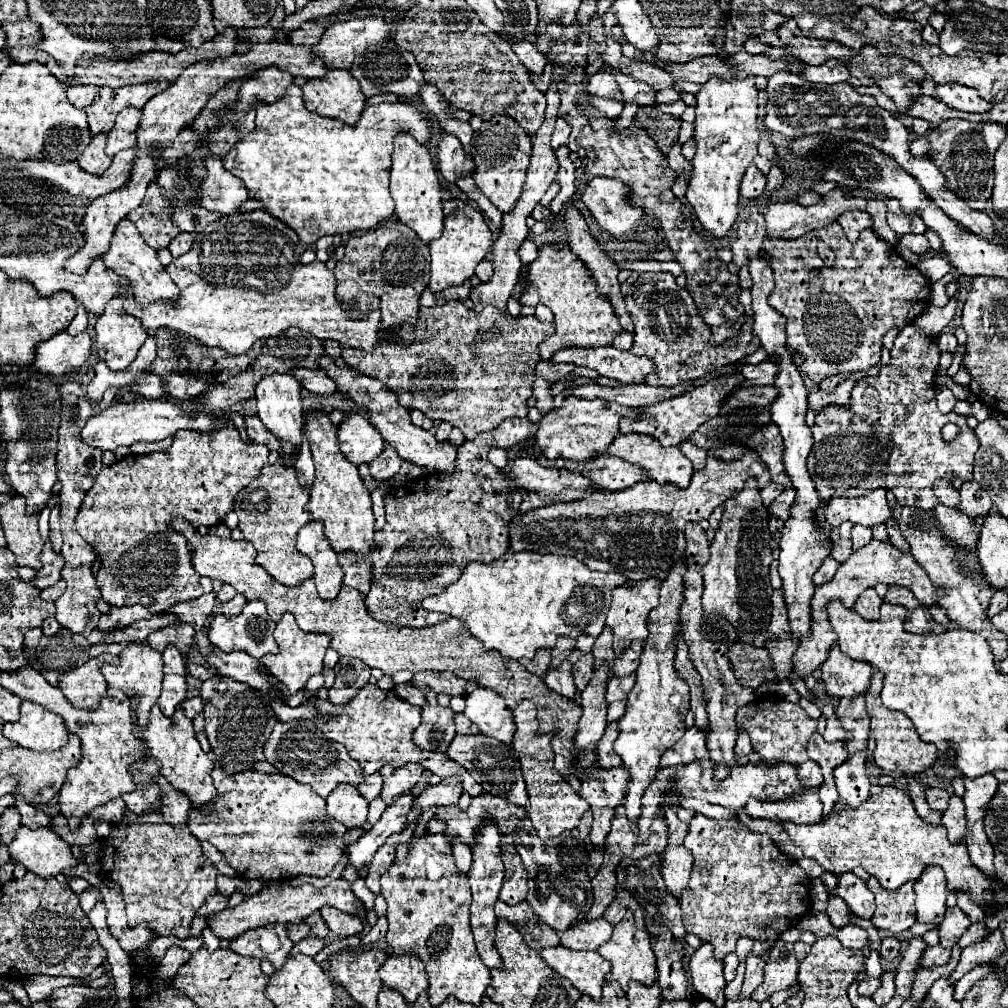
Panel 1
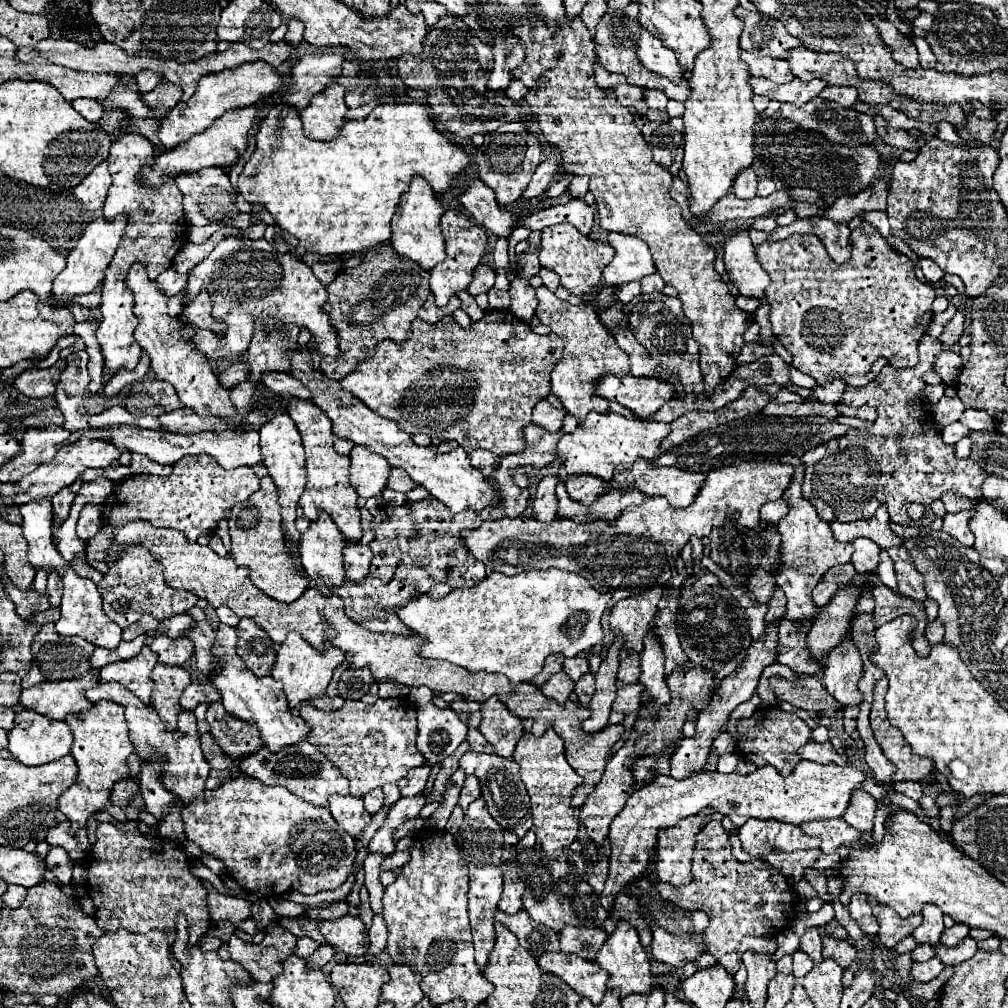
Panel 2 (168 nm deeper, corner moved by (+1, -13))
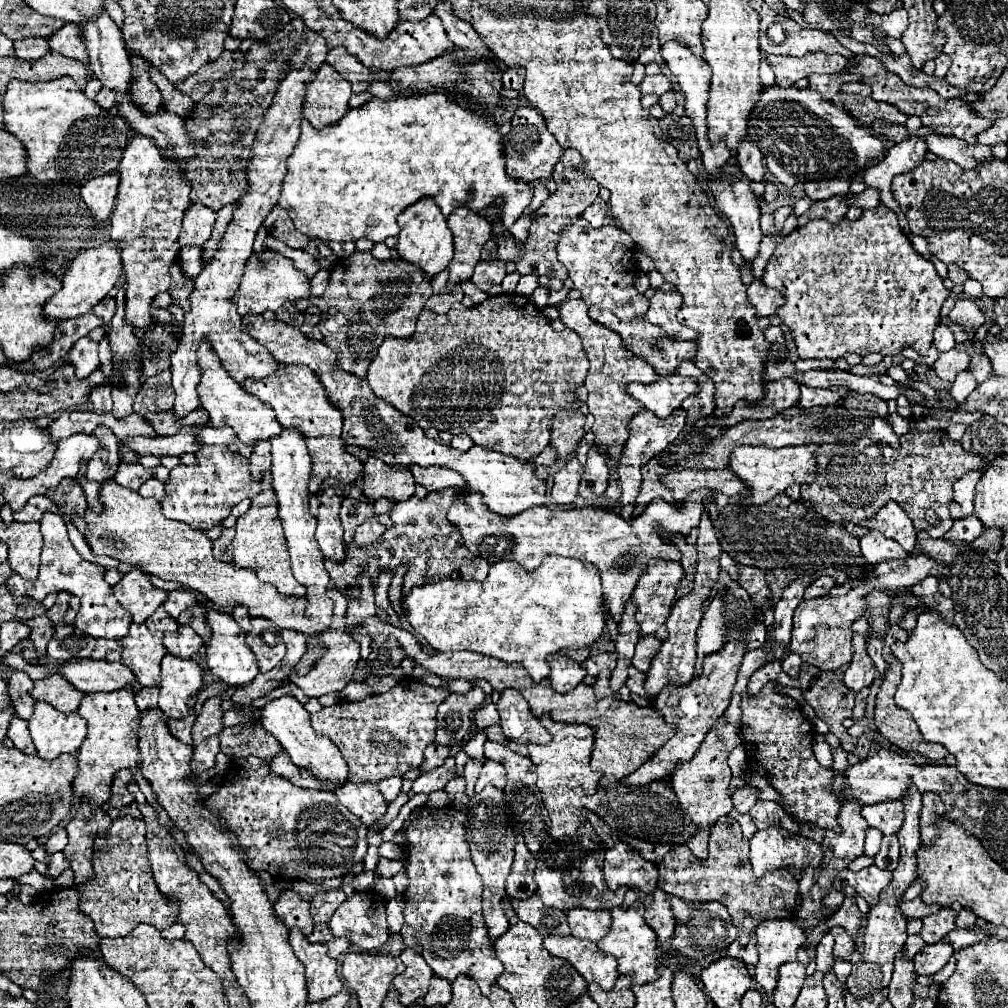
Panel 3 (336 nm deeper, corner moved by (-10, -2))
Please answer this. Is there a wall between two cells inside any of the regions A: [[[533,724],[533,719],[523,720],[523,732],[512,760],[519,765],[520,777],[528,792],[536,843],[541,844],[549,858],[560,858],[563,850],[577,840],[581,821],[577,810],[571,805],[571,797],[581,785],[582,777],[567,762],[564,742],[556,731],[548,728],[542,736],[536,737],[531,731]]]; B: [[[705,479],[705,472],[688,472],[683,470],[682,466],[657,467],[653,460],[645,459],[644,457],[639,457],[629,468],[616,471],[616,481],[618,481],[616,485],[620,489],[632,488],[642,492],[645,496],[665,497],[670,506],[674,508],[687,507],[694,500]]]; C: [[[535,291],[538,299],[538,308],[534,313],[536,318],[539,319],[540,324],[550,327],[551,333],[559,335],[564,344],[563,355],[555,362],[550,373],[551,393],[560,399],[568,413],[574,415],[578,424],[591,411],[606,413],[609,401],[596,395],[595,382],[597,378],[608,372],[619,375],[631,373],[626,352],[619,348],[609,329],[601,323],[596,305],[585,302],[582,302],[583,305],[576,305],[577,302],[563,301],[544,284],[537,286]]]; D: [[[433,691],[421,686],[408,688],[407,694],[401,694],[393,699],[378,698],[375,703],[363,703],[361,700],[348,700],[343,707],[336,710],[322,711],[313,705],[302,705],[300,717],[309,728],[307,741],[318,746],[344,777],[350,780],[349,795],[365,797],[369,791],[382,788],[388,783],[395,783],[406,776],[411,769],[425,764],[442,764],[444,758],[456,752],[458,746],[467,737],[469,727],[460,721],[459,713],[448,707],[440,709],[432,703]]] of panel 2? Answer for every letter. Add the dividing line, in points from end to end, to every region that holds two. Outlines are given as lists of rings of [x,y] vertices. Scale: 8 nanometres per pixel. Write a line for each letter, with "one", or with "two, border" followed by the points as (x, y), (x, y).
A: one
B: one
C: one
D: two, border (407, 694), (413, 704), (417, 717), (416, 746), (426, 763)

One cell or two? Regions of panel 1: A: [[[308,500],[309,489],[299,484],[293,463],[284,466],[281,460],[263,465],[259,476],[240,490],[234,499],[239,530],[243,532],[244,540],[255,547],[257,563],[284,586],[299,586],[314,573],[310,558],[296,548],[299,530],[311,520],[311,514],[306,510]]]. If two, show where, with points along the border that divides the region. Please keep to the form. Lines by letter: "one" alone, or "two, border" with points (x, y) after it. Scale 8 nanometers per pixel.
A: one

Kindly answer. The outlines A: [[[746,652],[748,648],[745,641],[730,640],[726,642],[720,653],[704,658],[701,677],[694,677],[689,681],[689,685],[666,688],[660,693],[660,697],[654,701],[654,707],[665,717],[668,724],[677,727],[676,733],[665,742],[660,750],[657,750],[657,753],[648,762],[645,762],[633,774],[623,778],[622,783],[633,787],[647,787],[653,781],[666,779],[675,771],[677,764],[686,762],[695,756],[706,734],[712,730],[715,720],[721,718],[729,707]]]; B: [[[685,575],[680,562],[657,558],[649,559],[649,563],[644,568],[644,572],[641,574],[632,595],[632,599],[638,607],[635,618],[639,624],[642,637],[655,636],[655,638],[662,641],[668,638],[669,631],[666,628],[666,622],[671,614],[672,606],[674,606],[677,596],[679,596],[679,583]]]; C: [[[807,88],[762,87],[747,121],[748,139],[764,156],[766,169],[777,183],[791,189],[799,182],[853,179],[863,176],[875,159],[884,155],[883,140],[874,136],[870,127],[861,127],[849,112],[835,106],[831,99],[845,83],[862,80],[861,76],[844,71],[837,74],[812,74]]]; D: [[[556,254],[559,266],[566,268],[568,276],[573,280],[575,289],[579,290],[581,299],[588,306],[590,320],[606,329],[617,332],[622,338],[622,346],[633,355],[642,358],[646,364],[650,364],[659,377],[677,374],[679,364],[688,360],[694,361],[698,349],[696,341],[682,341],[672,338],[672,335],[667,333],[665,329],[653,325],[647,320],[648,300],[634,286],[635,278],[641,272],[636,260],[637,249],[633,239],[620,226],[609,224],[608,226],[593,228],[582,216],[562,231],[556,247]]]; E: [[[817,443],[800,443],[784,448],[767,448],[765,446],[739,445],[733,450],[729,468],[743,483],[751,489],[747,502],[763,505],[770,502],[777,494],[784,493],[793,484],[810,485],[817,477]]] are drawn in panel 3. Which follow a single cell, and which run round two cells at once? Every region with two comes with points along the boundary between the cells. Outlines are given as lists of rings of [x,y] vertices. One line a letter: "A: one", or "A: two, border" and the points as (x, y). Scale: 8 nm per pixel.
A: one
B: one
C: two, border (808, 87), (817, 90), (830, 100)
D: one
E: one

